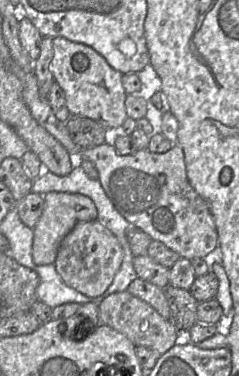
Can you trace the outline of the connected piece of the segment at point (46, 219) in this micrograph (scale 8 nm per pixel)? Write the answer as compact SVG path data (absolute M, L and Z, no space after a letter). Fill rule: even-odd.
M48 192L43 196L42 214L33 228L32 258L36 265L54 264L59 246L75 225L97 219L94 202L80 193Z

